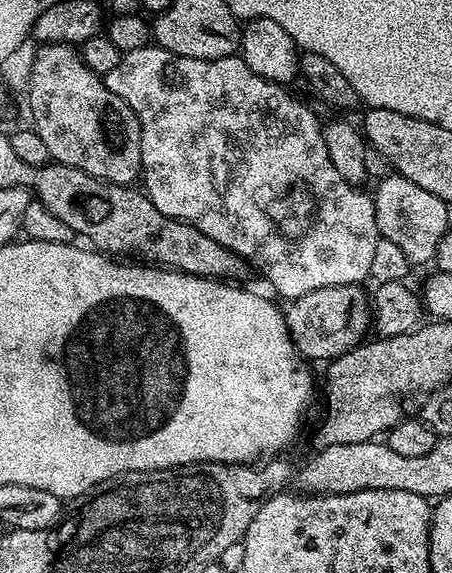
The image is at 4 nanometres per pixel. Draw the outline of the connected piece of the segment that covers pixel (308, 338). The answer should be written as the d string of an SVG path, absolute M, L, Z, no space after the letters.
M359 284L326 286L289 302L284 311L287 329L303 358L331 361L360 345L372 323L370 299L362 290Z

